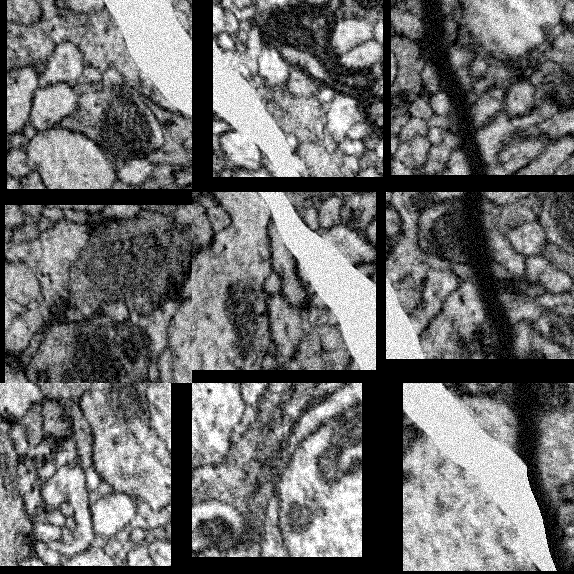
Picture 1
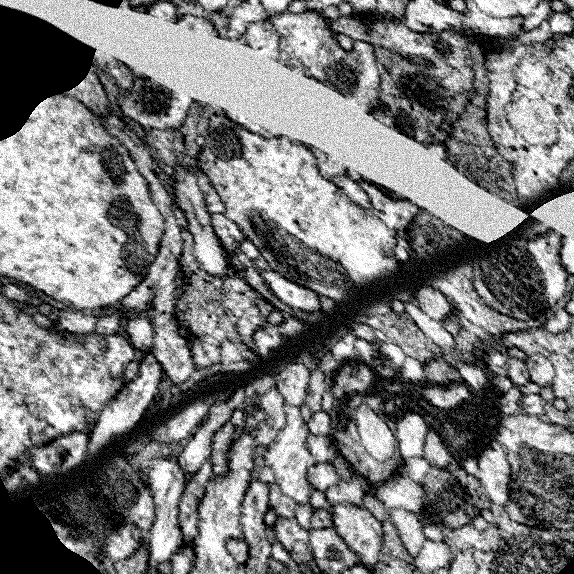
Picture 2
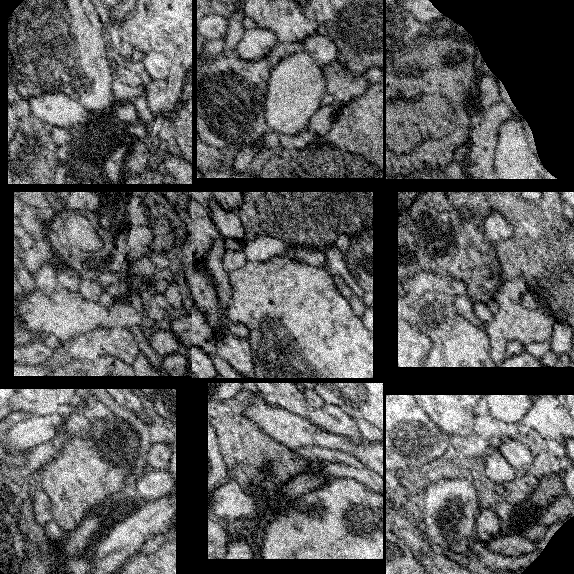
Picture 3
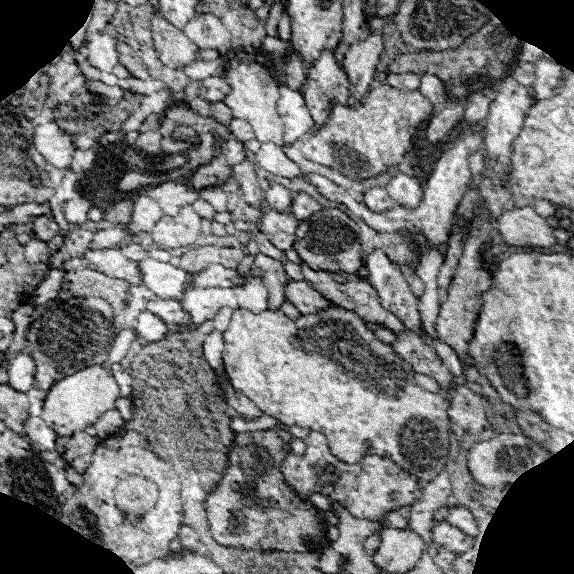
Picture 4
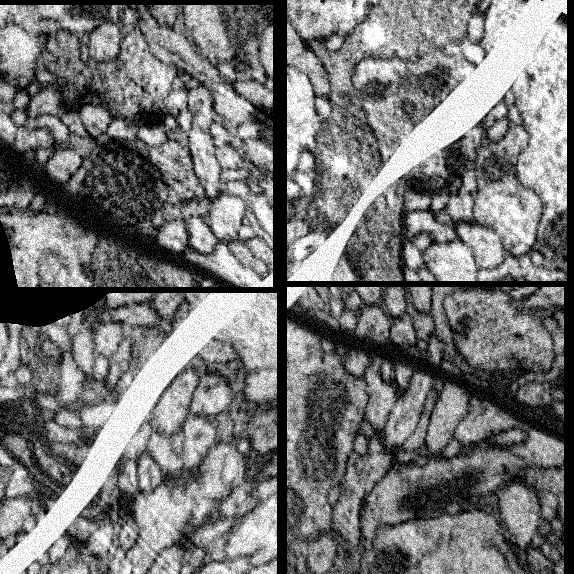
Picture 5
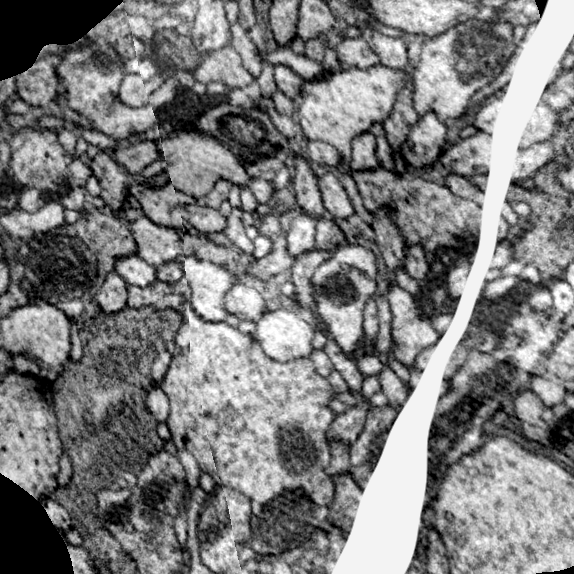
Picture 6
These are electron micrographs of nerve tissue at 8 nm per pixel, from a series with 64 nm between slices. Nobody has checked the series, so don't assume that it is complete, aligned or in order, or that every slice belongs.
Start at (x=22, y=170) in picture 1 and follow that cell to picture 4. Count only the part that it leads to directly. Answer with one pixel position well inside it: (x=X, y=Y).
(x=42, y=436)

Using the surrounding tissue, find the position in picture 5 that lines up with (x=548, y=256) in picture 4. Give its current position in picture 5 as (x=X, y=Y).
(x=509, y=541)

